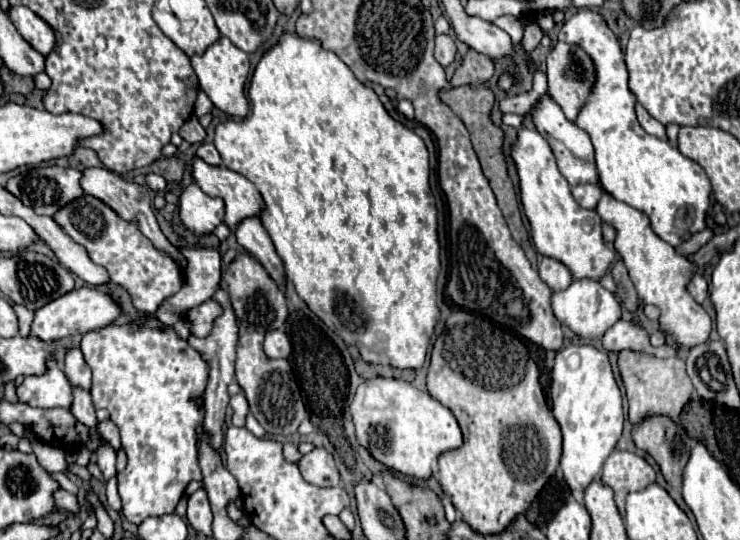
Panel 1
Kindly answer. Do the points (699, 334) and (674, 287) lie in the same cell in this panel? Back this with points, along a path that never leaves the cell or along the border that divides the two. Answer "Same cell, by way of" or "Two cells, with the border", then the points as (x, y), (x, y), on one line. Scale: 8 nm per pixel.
Same cell, by way of (681, 324)

